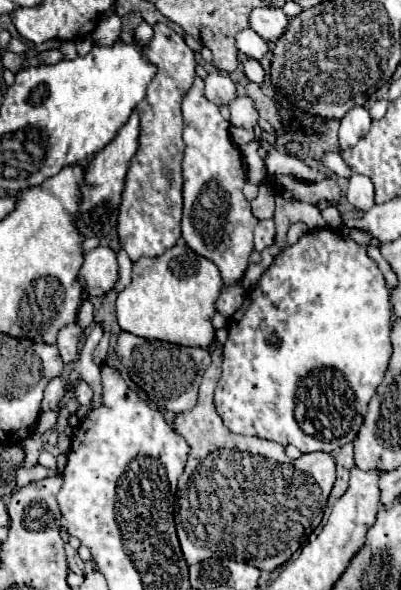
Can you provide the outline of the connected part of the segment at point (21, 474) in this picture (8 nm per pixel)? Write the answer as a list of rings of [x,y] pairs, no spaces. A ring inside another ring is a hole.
[[[19,464],[16,473],[16,488],[24,487],[29,484],[31,479],[41,479],[43,475],[55,475],[55,473],[57,473],[57,469],[47,469],[43,465],[39,465],[35,469],[27,470],[23,469],[23,466]]]

